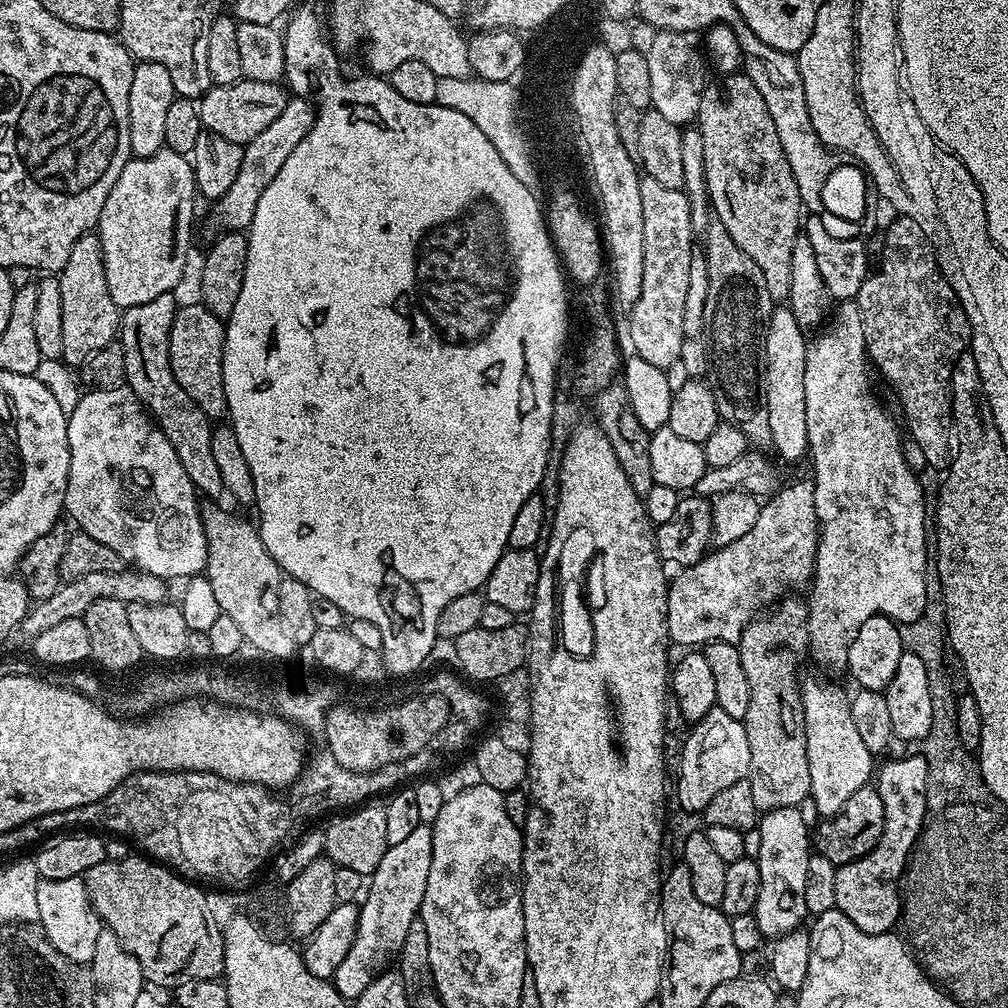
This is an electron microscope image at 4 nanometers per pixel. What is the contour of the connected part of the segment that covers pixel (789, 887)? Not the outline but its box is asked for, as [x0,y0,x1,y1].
[754,807,810,938]

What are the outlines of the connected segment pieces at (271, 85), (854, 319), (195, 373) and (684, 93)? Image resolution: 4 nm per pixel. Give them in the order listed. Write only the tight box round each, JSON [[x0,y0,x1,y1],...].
[[198,78,289,145],[804,301,930,673],[170,302,227,422],[646,30,706,126]]

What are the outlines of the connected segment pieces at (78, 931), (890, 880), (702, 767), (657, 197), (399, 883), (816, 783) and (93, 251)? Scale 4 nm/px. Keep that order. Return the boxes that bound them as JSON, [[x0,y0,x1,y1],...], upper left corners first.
[[38,877,102,965],[835,754,926,934],[676,707,751,814],[627,176,694,369],[333,825,433,1002],[800,680,874,818],[58,234,122,366]]

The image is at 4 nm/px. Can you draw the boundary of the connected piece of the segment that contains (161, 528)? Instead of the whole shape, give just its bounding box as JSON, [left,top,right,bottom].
[64,386,208,582]

